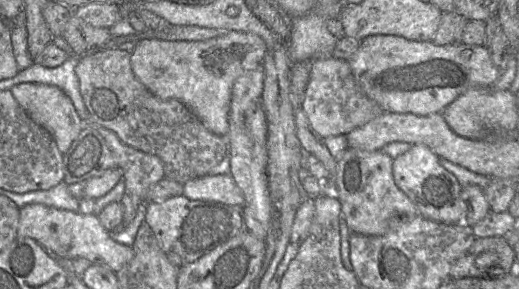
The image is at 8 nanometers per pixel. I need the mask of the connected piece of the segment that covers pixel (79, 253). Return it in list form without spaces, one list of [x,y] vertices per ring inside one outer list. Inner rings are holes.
[[[39,203],[20,208],[17,237],[35,239],[54,258],[85,258],[92,264],[100,264],[115,273],[129,263],[134,255],[132,246],[116,242],[102,226],[97,215],[81,214]]]

